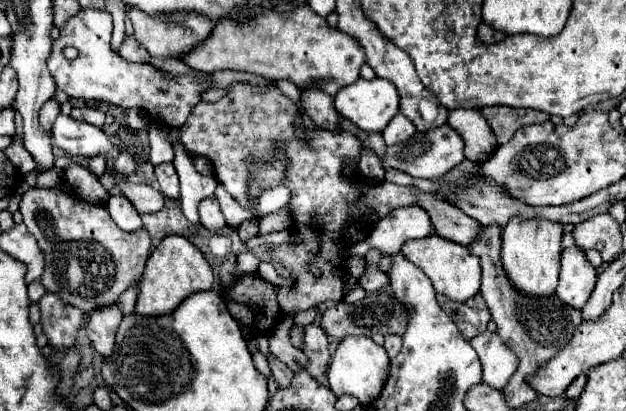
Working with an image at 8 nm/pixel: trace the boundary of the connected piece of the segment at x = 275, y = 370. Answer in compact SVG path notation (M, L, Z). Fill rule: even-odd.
M270 353L266 359L268 359L268 363L270 363L270 369L272 369L272 375L274 375L276 383L278 383L278 385L288 385L290 379L292 379L292 371L290 371L282 361L278 361L272 353Z

